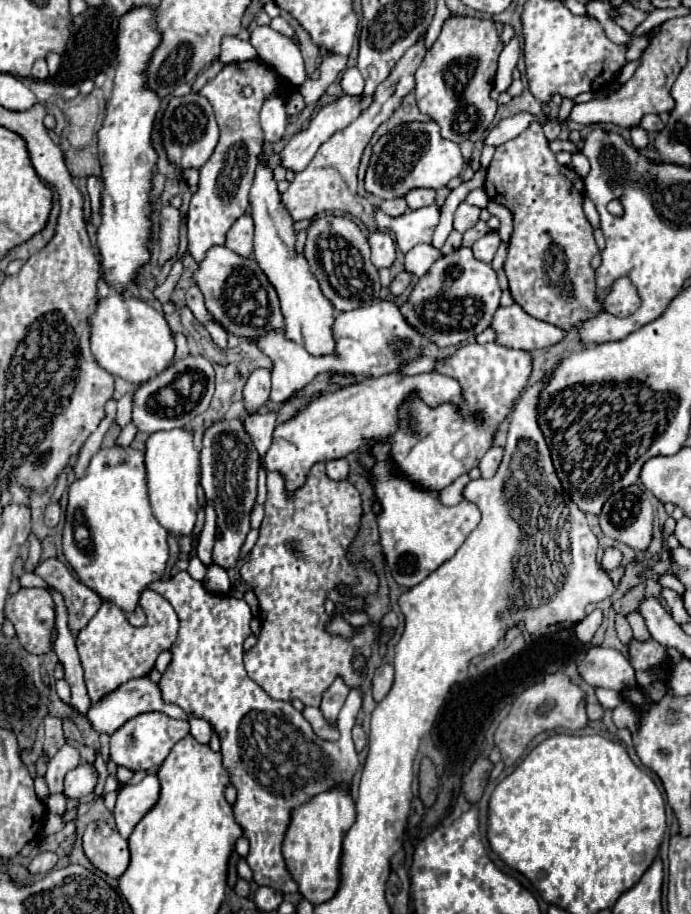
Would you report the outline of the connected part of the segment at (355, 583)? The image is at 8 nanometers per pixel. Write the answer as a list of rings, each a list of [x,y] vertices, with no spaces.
[[[317,462],[307,474],[305,484],[293,494],[287,492],[283,474],[279,474],[277,470],[267,474],[265,518],[261,524],[257,544],[253,546],[247,564],[241,566],[239,574],[241,580],[249,584],[255,596],[259,598],[263,618],[259,642],[253,646],[253,650],[245,654],[245,670],[271,698],[287,702],[299,698],[305,706],[319,706],[323,692],[331,686],[331,682],[335,682],[335,678],[343,678],[343,682],[347,682],[347,686],[351,688],[359,688],[365,680],[365,668],[355,670],[353,660],[357,656],[369,660],[371,648],[377,638],[373,624],[359,626],[355,628],[355,634],[351,638],[343,638],[327,632],[327,624],[331,618],[325,612],[327,592],[339,588],[341,584],[345,584],[353,596],[369,596],[375,594],[379,588],[379,578],[373,570],[371,560],[359,564],[351,564],[347,560],[347,550],[361,528],[361,514],[363,508],[357,488],[349,480],[335,482],[327,478],[325,462]]]

